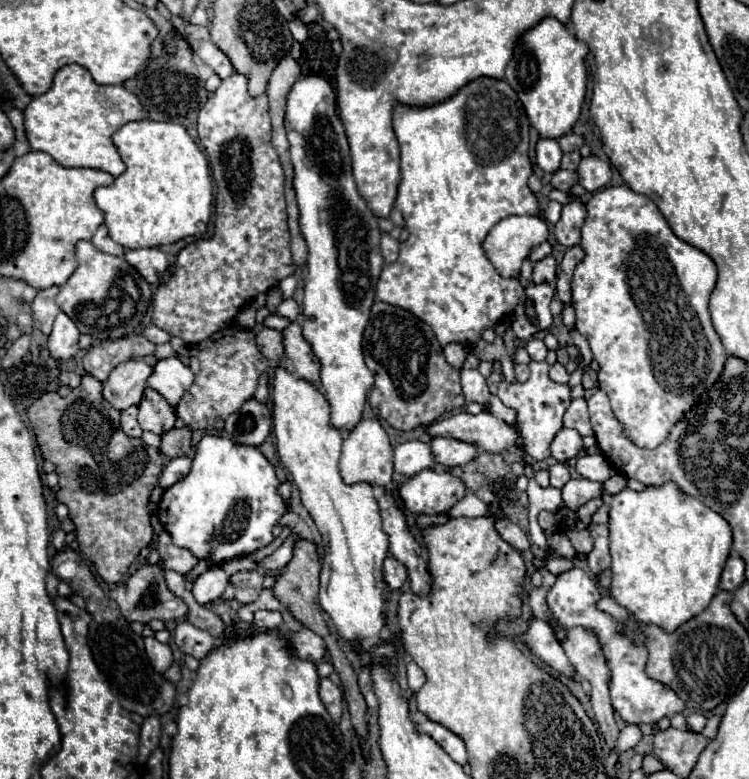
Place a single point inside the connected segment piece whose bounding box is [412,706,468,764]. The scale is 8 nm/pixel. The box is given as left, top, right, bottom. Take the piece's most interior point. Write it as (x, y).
(446, 738)

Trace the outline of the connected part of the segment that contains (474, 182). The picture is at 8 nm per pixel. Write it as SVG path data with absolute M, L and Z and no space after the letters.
M476 78L470 80L466 86L462 86L454 96L450 96L448 100L430 104L430 106L408 106L408 104L394 104L394 132L396 138L400 142L400 152L402 152L402 178L400 178L400 186L398 186L398 196L396 196L396 208L402 212L404 222L406 222L406 230L410 232L408 240L400 244L400 256L394 264L384 266L378 286L376 286L376 296L392 306L400 306L404 310L410 310L414 316L418 316L420 320L424 320L426 324L432 326L432 330L436 332L436 338L442 346L450 344L450 342L460 342L460 344L474 344L480 340L480 332L484 328L494 328L496 322L500 322L506 314L512 314L518 298L524 294L524 286L520 284L520 280L504 280L496 268L492 266L492 262L486 258L484 250L482 250L482 242L488 234L488 230L498 224L502 218L512 216L512 214L538 214L538 200L534 198L534 194L528 188L528 176L532 174L532 162L528 156L528 130L530 130L530 122L528 116L524 112L524 106L520 104L516 92L510 88L510 84L506 80L496 80L496 78Z

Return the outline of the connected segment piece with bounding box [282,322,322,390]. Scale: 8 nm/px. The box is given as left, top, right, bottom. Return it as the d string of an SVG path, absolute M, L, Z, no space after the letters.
M292 322L284 332L284 346L286 346L286 358L294 372L300 378L306 378L306 382L314 382L318 390L322 388L320 382L320 366L318 358L314 358L314 352L310 350L310 344L306 338L302 338L302 326L298 322Z

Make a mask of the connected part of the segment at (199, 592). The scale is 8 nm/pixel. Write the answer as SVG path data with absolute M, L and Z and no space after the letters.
M214 568L214 570L208 570L206 574L198 576L196 590L192 590L192 592L194 592L194 598L198 604L208 604L208 602L220 598L224 588L226 588L226 572L222 572L220 568Z

